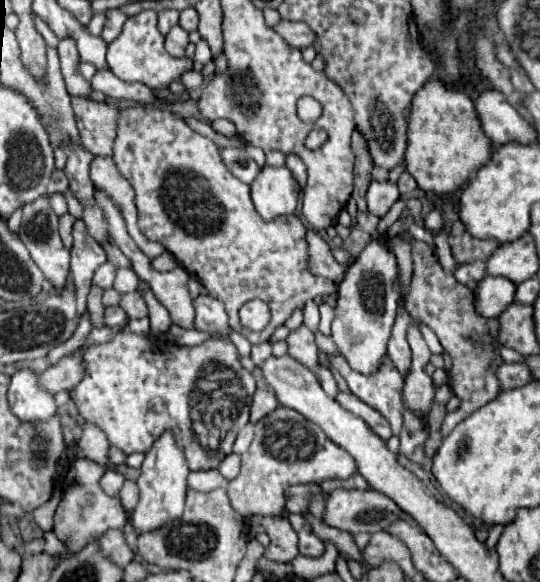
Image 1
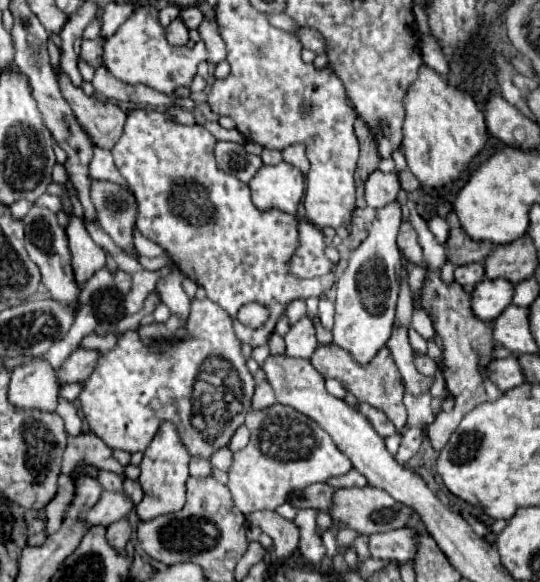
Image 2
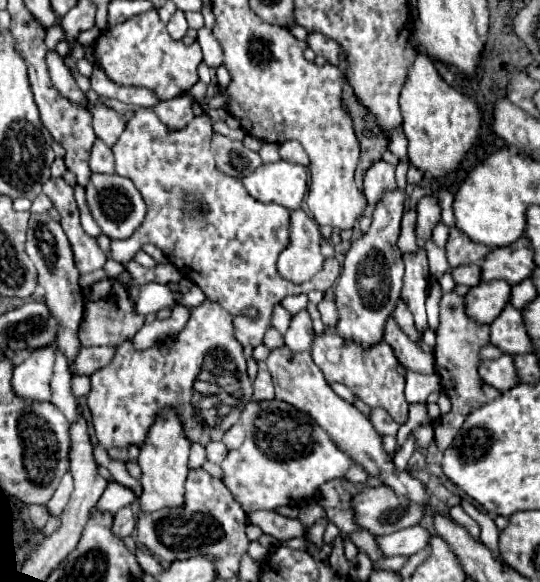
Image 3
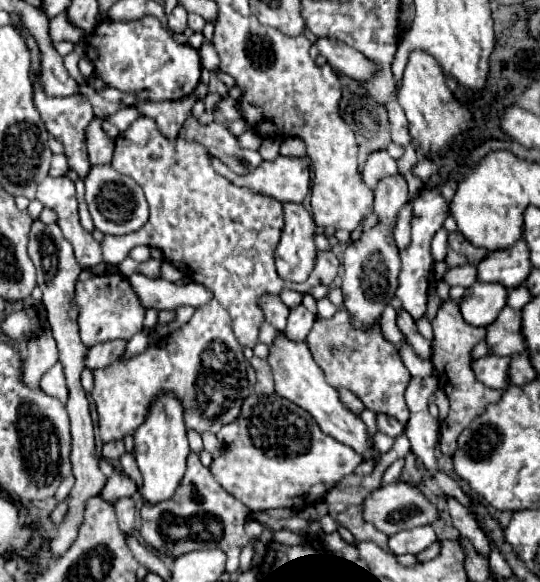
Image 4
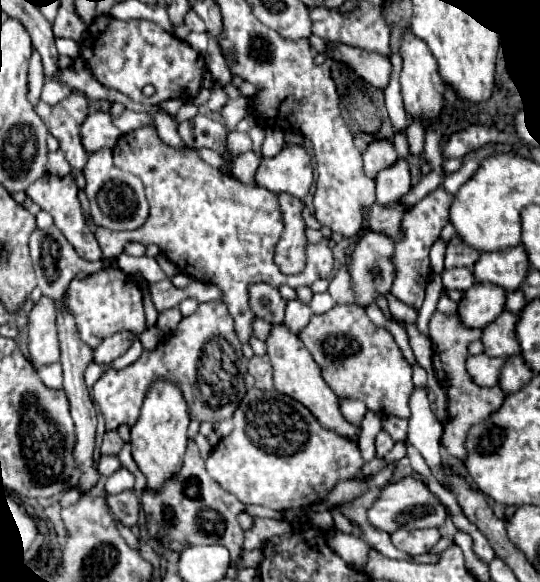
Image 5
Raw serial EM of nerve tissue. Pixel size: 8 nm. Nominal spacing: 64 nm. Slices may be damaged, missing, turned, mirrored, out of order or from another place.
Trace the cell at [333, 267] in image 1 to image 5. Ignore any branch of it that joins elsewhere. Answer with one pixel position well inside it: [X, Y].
[291, 255]

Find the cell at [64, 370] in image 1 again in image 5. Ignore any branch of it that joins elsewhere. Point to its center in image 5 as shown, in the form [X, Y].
[108, 352]

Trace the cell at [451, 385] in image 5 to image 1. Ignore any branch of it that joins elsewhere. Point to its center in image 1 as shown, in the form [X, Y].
[434, 296]

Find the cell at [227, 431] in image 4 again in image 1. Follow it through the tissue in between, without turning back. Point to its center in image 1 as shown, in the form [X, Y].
[243, 441]

